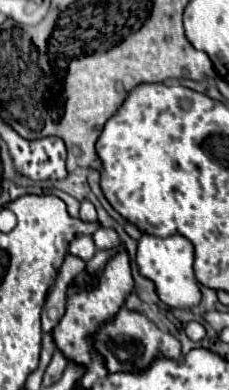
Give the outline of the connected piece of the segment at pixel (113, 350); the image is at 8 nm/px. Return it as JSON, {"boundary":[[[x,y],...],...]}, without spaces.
{"boundary":[[[122,307],[120,313],[116,315],[116,319],[106,323],[98,331],[98,335],[94,335],[94,347],[106,359],[106,367],[110,373],[120,373],[120,371],[140,373],[140,371],[146,371],[150,367],[150,363],[158,357],[182,361],[182,351],[180,351],[182,347],[176,337],[172,337],[170,333],[156,327],[146,315],[130,311],[126,307]]]}

